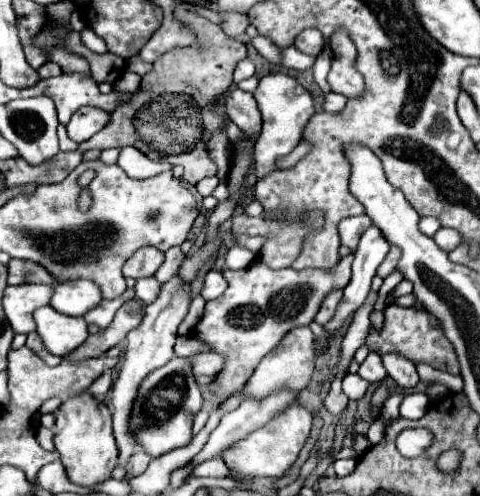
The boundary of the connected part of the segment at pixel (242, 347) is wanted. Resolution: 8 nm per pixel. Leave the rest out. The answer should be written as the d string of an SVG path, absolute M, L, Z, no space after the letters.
M257 253L257 259L245 269L223 269L221 273L227 279L229 287L219 299L205 303L205 313L195 327L197 339L209 343L215 353L225 355L225 367L215 379L217 395L203 393L205 401L219 405L233 391L241 389L253 375L261 359L277 347L287 331L297 325L309 325L317 315L321 299L333 287L345 287L349 283L351 261L353 255L343 257L333 271L269 269Z

